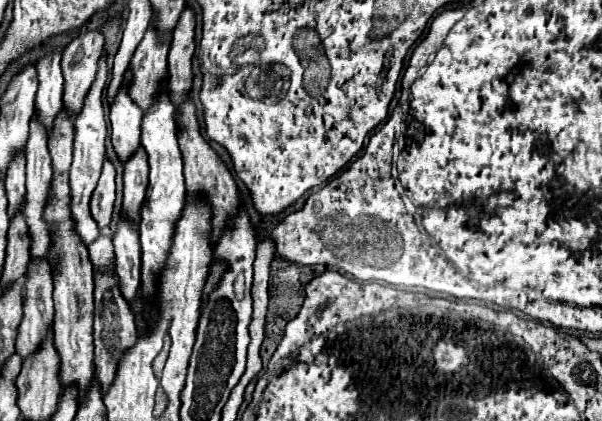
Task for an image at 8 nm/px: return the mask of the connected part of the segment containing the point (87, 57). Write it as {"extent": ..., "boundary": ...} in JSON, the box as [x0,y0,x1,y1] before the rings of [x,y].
{"extent":[63,30,105,116],"boundary":[[[89,30],[87,34],[79,34],[77,38],[73,38],[69,46],[63,50],[63,104],[67,104],[67,108],[71,108],[75,116],[79,112],[79,104],[83,104],[87,88],[91,88],[91,82],[95,80],[97,60],[103,52],[103,42],[105,38],[101,30]]]}

